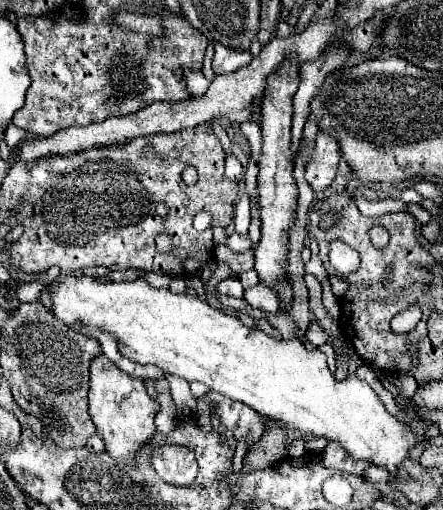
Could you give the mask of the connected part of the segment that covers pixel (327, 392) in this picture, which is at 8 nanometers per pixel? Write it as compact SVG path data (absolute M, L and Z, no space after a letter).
M66 275L64 281L50 291L50 295L54 301L52 313L60 321L66 321L68 327L82 321L86 327L110 331L118 337L120 353L128 359L140 365L156 365L164 373L178 375L186 381L200 381L212 391L246 403L284 429L300 431L306 439L324 437L328 441L338 441L354 459L368 459L372 465L386 467L392 475L392 483L396 481L394 475L398 465L408 457L408 449L418 445L422 439L406 423L392 417L384 409L382 401L366 381L360 381L354 375L336 381L322 351L308 351L298 339L274 339L256 327L246 327L238 317L210 307L200 297L190 297L186 293L176 295L170 289L154 289L144 279L130 283L98 283L92 277L76 279L72 275Z

